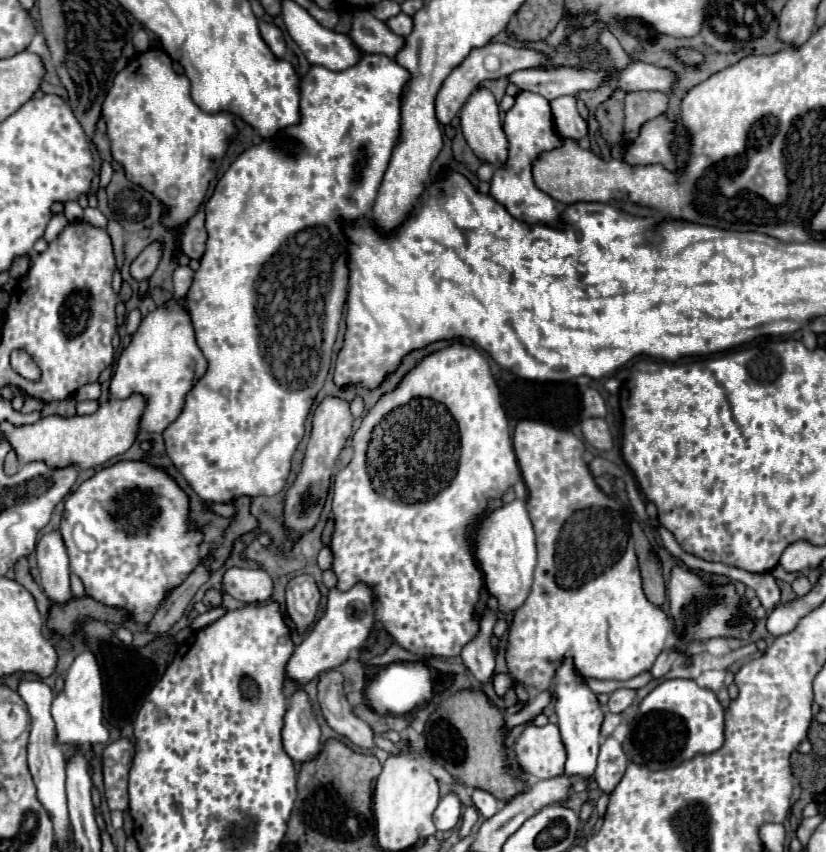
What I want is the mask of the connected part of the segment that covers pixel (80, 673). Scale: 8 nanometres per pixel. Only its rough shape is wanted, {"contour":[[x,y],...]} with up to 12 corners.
{"contour":[[92,652],[52,702],[56,744],[104,744],[102,678]]}

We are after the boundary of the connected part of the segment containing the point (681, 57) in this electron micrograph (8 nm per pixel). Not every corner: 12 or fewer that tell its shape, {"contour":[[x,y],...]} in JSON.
{"contour":[[676,48],[674,56],[694,70],[704,62],[704,54],[694,48]]}

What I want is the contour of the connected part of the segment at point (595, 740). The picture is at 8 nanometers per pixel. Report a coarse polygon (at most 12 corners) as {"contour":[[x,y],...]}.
{"contour":[[572,658],[552,680],[568,776],[596,770],[604,710]]}

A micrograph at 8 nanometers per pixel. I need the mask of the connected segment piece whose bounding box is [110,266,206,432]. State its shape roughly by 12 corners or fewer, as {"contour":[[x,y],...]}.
{"contour":[[182,300],[144,316],[110,378],[112,398],[144,396],[140,430],[164,432],[206,372]]}

